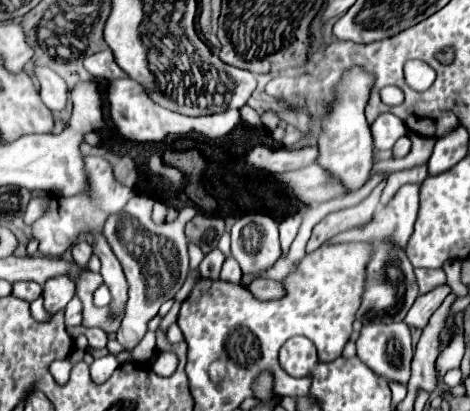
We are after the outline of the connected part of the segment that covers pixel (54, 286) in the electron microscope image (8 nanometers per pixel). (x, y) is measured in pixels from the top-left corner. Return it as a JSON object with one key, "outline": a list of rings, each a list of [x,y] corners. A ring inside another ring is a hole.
{"outline":[[[66,276],[50,278],[44,284],[44,292],[42,292],[46,312],[54,314],[54,312],[66,308],[66,304],[72,300],[74,292],[76,292],[76,286],[74,286],[74,282],[70,278],[66,278]]]}

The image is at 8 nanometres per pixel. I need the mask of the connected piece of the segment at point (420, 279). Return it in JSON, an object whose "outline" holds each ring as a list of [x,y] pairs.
{"outline":[[[418,268],[418,270],[414,270],[414,274],[416,274],[416,282],[420,286],[420,294],[426,294],[426,292],[434,290],[436,286],[446,284],[446,274],[444,274],[442,268],[438,268],[438,270],[422,270],[422,268]]]}

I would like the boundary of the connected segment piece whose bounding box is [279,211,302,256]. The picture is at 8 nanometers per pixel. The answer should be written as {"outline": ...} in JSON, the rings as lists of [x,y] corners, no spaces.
{"outline":[[[297,211],[290,213],[279,224],[279,237],[283,256],[288,252],[291,243],[298,233],[301,223],[302,215]]]}

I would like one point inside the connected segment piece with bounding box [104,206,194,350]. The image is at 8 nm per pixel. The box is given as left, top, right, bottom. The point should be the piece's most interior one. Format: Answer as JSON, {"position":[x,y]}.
{"position":[152,280]}

